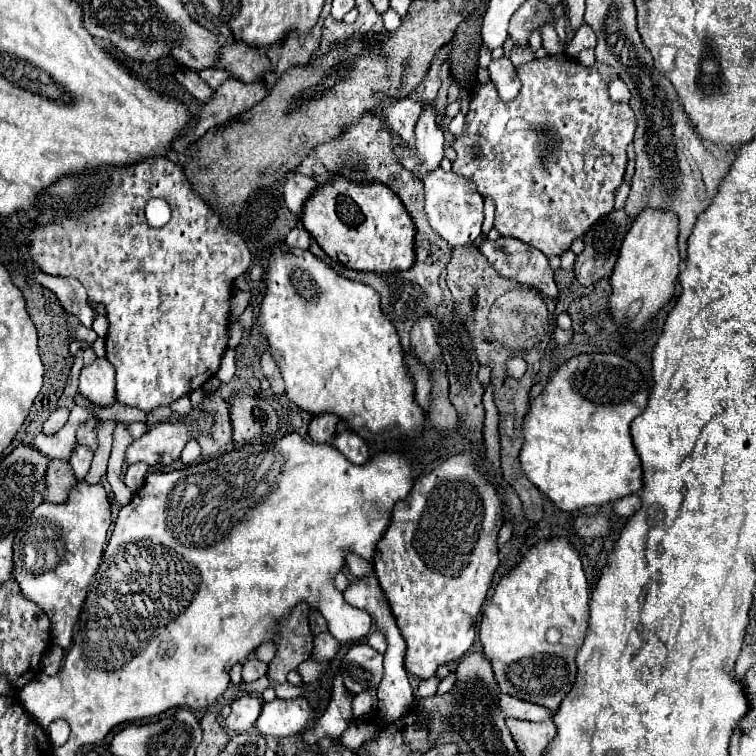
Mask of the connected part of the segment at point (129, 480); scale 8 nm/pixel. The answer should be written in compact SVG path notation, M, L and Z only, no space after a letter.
M138 463L138 465L128 465L128 473L126 473L126 487L130 491L138 491L144 483L144 477L148 473L148 465Z

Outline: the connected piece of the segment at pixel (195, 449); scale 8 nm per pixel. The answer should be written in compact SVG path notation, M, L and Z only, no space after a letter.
M188 443L182 454L181 454L181 461L187 465L190 466L200 458L200 446L198 443Z

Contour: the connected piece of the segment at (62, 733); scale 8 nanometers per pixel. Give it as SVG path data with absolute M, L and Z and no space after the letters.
M56 719L48 725L48 737L50 737L50 743L54 747L60 747L70 735L70 725L66 719Z

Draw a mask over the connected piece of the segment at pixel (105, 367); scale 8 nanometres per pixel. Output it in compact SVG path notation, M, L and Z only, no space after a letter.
M94 361L84 367L78 379L78 391L92 403L108 407L116 403L114 367L108 361Z

